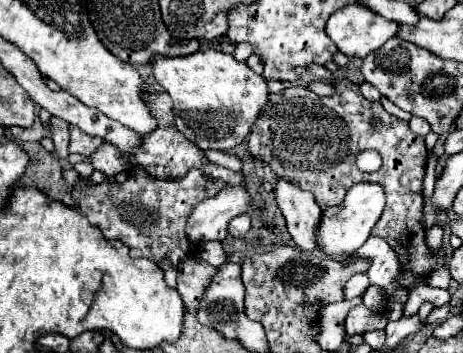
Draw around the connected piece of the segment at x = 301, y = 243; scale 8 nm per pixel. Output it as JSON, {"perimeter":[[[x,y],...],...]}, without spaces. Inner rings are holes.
{"perimeter":[[[277,179],[275,199],[287,221],[287,231],[295,245],[303,251],[313,251],[313,233],[321,217],[321,209],[315,203],[315,197],[285,179]]]}

